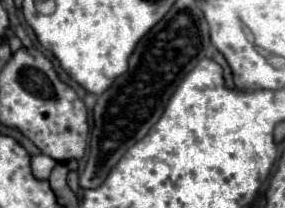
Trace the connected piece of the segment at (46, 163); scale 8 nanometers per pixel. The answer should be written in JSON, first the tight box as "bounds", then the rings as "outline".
{"bounds":[30,155,56,181],"outline":[[[34,155],[30,159],[30,169],[38,181],[46,181],[50,177],[50,171],[54,165],[56,165],[56,161],[46,155]]]}

